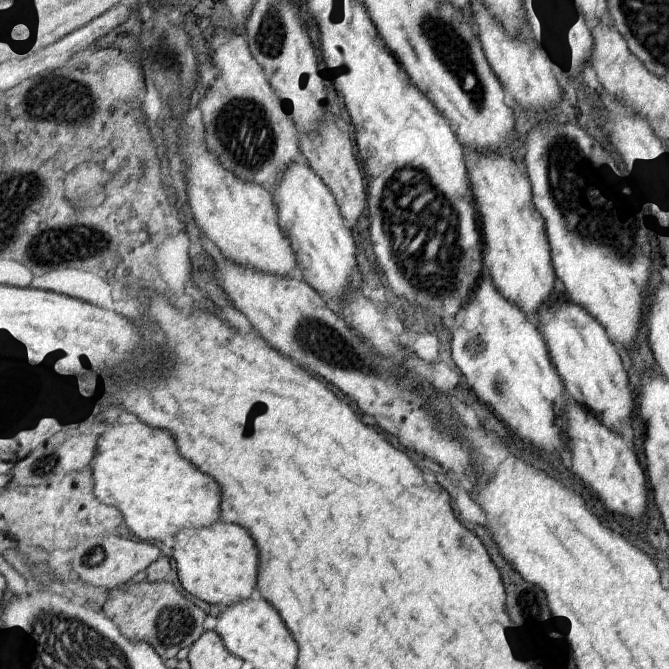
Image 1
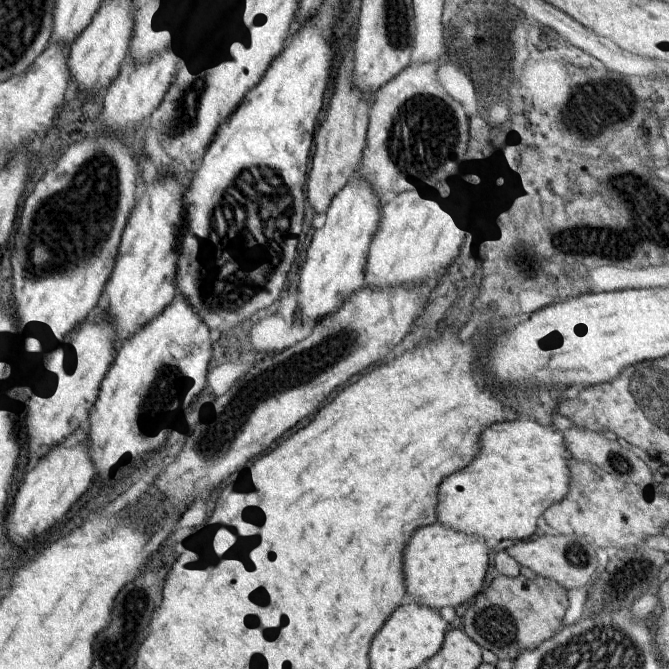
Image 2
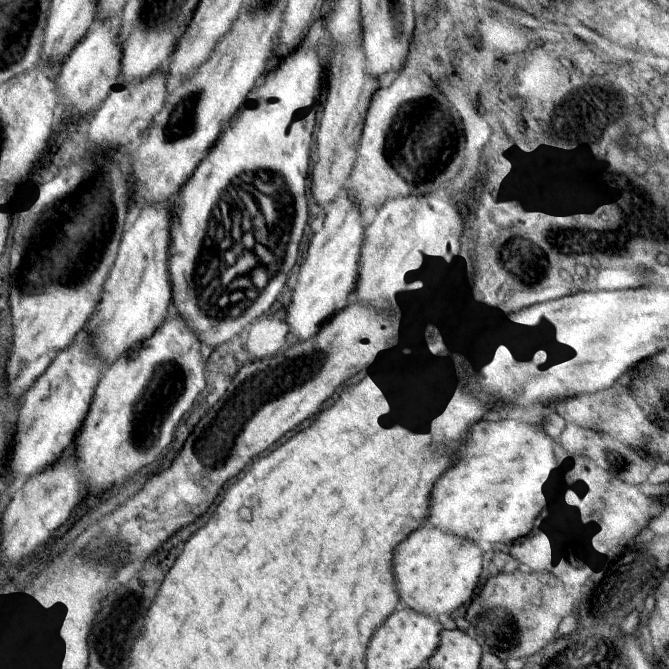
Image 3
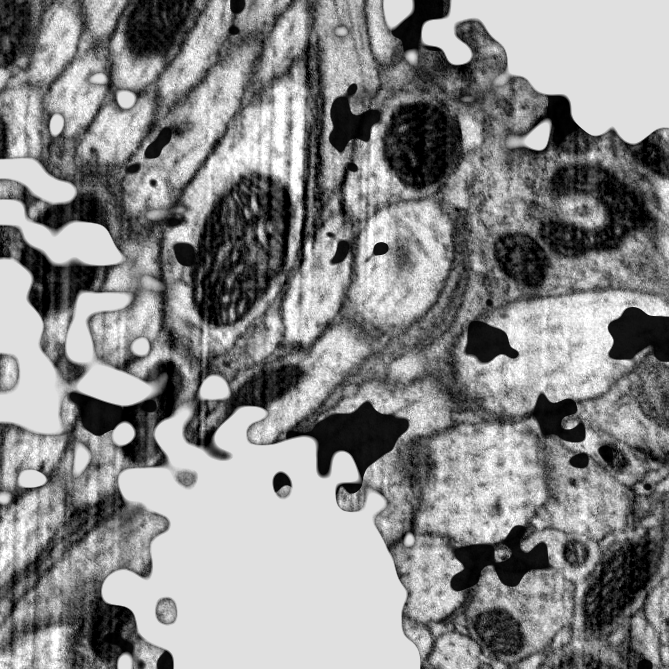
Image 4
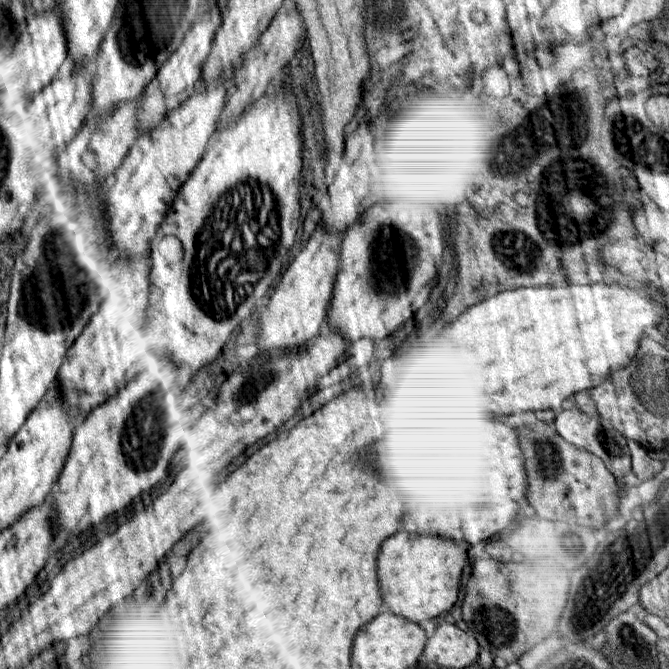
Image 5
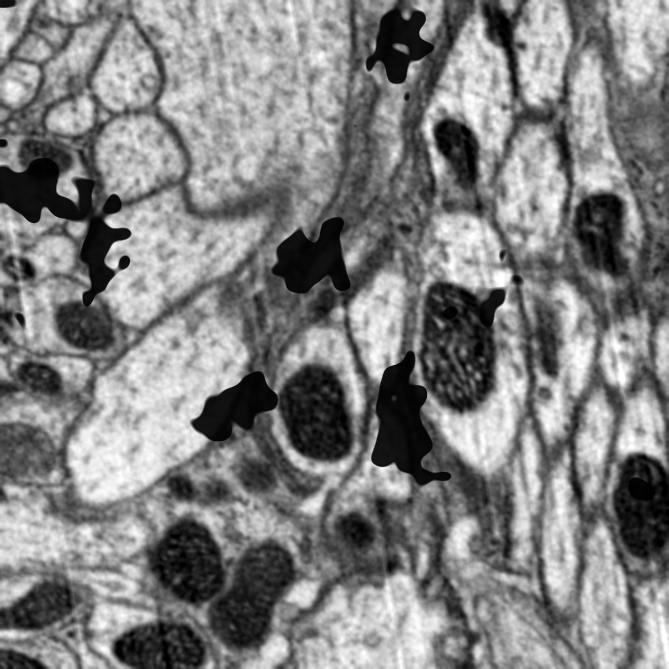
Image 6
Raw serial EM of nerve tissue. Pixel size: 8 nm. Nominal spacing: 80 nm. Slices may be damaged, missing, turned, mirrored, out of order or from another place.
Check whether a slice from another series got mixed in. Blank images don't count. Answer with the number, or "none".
none

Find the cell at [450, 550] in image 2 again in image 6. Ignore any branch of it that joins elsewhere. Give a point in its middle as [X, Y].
[133, 155]

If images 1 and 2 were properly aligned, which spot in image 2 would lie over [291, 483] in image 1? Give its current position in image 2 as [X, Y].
[377, 483]

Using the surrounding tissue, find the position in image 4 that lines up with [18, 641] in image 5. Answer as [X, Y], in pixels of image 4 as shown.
[14, 633]

